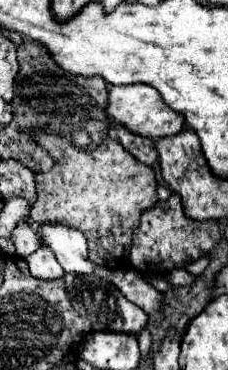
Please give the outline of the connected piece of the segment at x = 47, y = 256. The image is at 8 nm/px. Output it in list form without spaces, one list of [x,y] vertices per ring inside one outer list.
[[[42,245],[38,251],[34,251],[30,257],[26,257],[30,273],[38,279],[56,279],[56,277],[64,277],[64,269],[58,265],[54,253]]]

